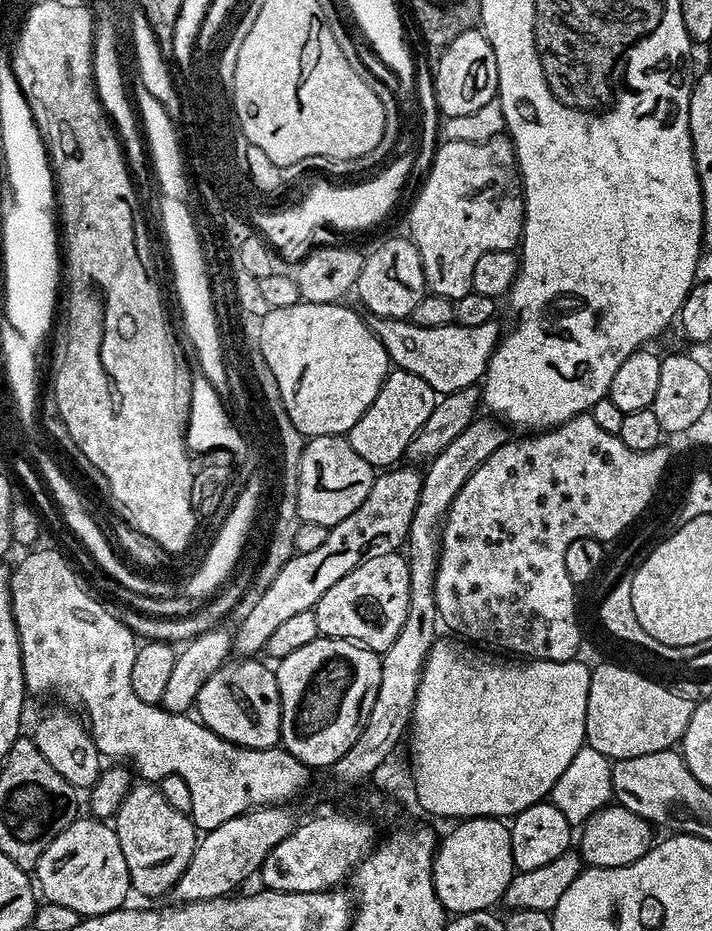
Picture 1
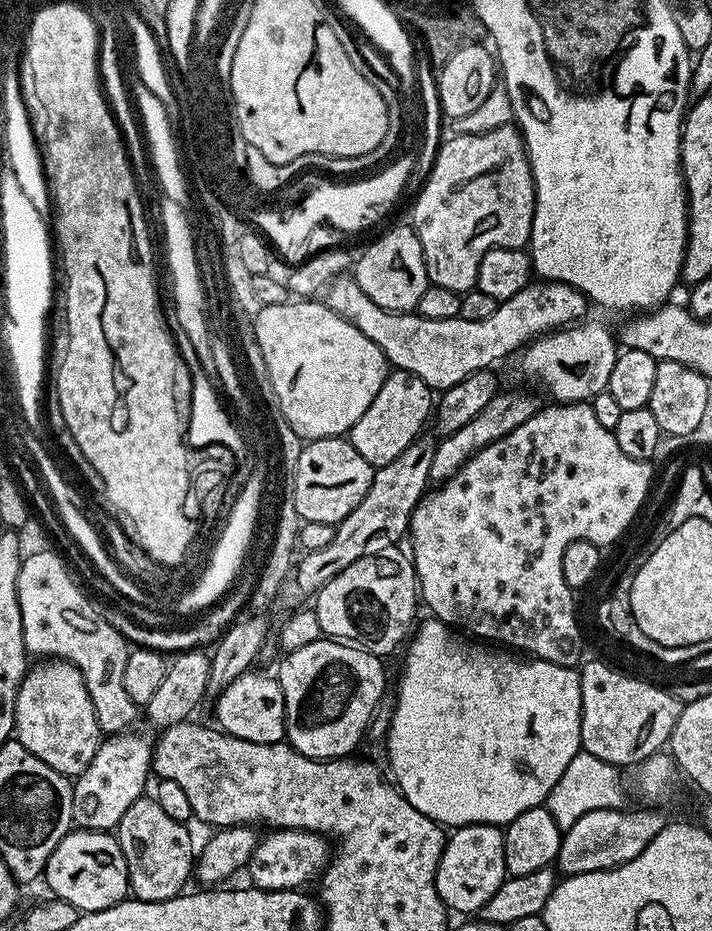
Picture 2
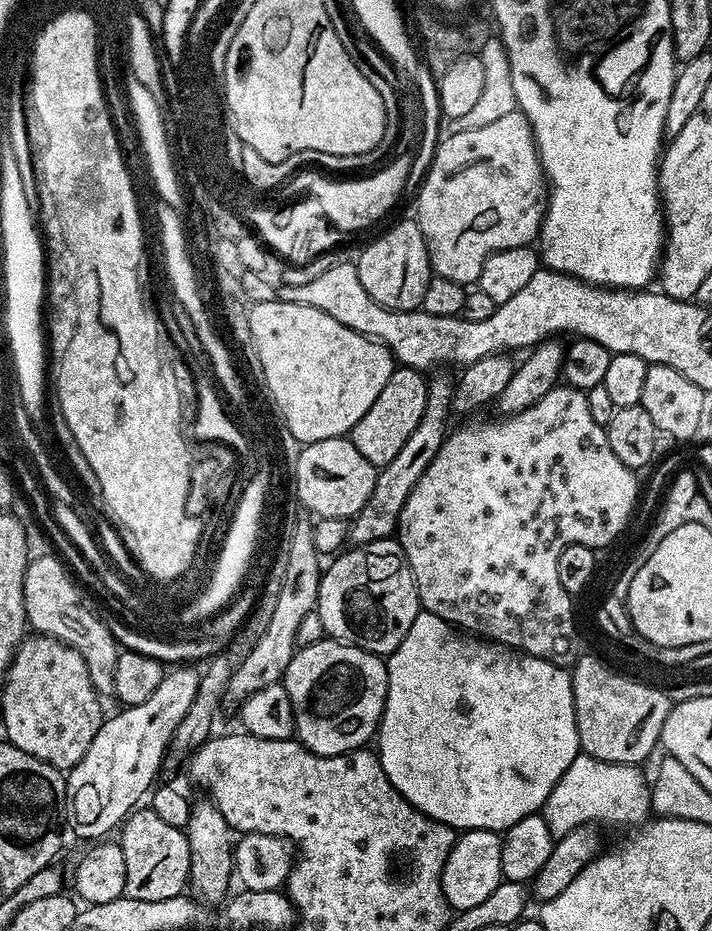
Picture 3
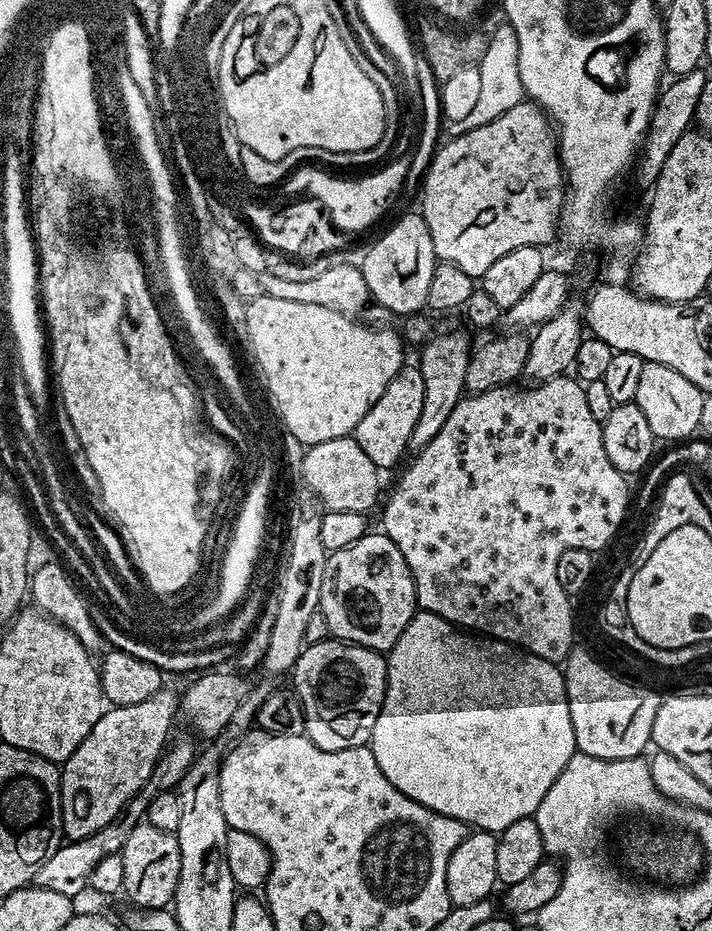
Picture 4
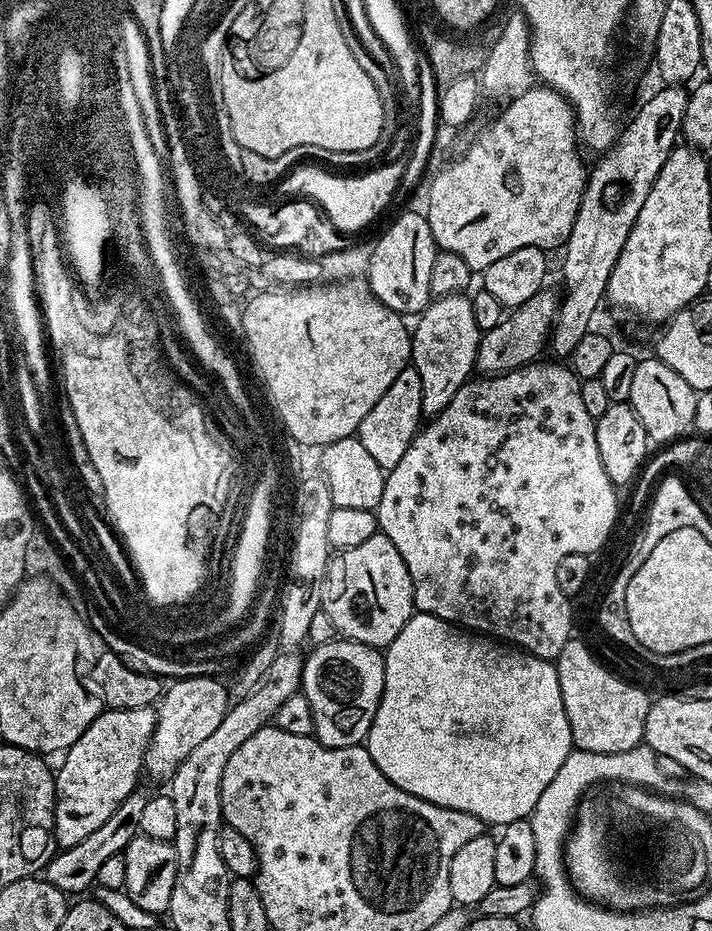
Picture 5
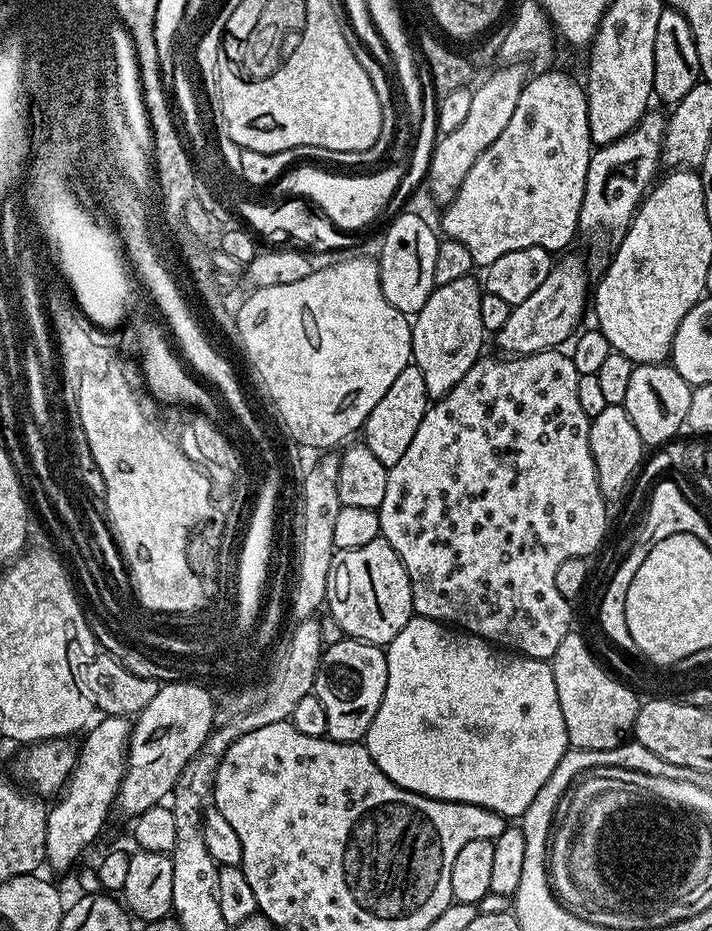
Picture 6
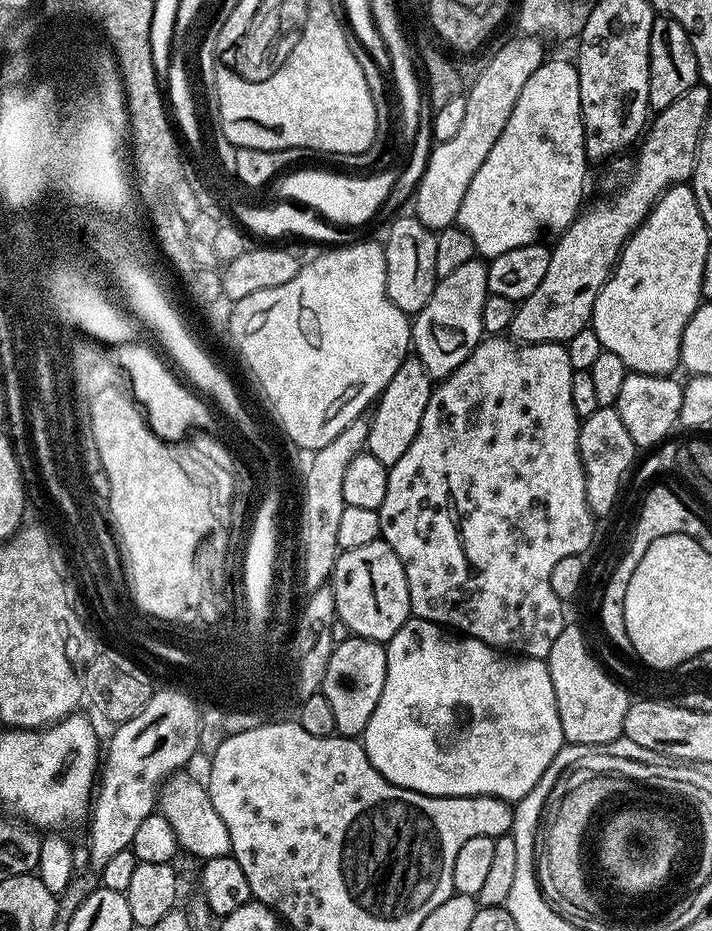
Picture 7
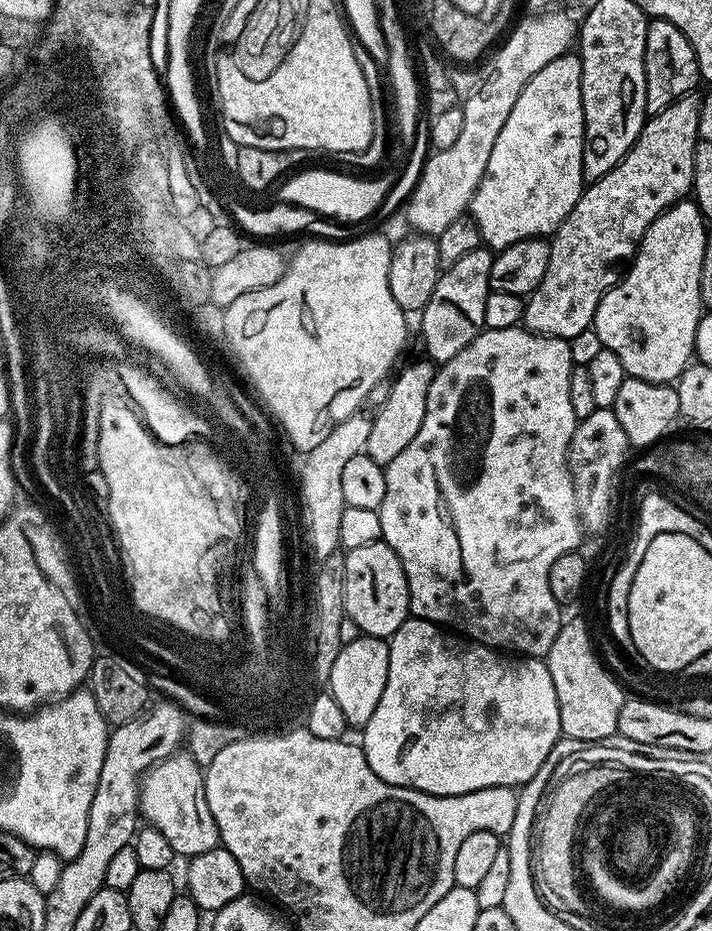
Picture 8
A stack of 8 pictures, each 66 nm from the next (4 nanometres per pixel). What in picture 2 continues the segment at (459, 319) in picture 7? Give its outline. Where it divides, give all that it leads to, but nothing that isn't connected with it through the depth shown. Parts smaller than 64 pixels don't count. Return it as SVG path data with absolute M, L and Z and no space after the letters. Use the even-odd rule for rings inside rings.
M417 438L410 446L406 446L406 450L402 450L402 454L398 454L398 458L394 458L394 462L373 471L366 498L362 498L362 502L358 502L358 506L354 506L354 510L335 525L336 533L334 538L330 538L330 546L304 552L299 557L294 568L298 595L315 597L320 588L326 586L334 574L346 570L350 562L358 562L358 558L366 558L370 554L378 554L378 550L399 545L403 536L405 539L412 512L430 488L428 475L430 462L434 462L437 441L424 439Z

